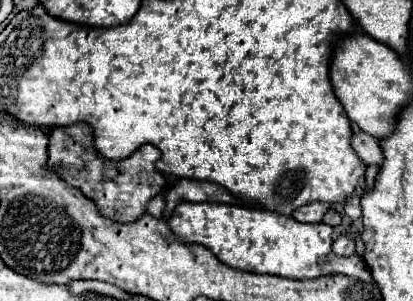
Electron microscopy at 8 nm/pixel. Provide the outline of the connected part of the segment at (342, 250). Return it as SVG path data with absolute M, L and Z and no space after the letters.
M340 236L334 244L332 244L332 250L336 256L350 256L355 253L355 242L348 236Z

